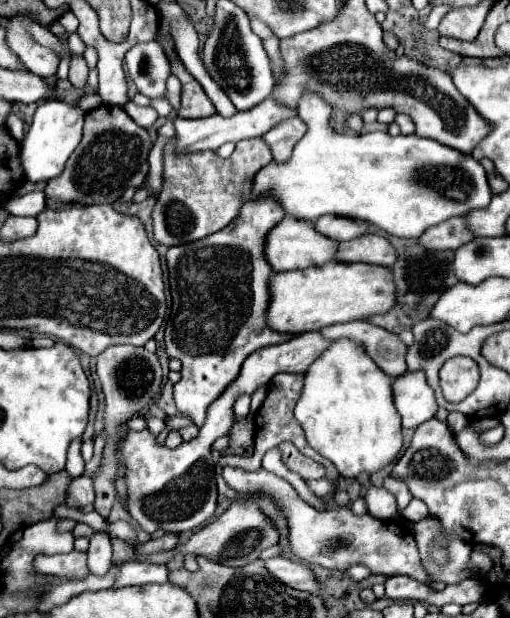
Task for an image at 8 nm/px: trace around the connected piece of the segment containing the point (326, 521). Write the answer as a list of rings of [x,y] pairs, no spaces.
[[[224,467],[222,471],[226,483],[238,491],[262,491],[276,497],[282,511],[288,517],[290,527],[290,551],[296,559],[310,563],[310,565],[322,565],[328,569],[342,569],[346,571],[352,565],[366,565],[372,573],[378,575],[408,575],[420,583],[428,585],[428,575],[424,573],[424,567],[420,563],[420,555],[416,549],[416,541],[408,529],[408,525],[398,521],[380,521],[374,517],[358,517],[348,507],[334,507],[328,511],[316,511],[308,503],[304,503],[296,489],[282,477],[260,469],[254,473],[248,473],[244,469],[232,469]]]

